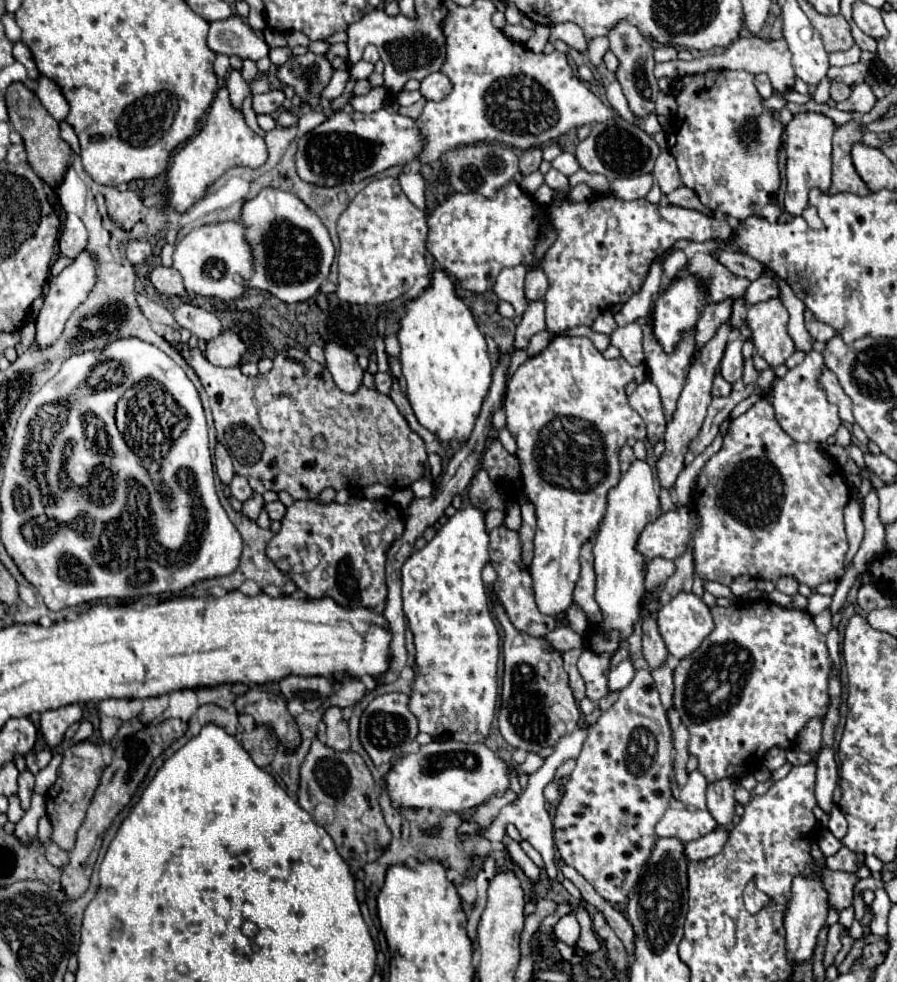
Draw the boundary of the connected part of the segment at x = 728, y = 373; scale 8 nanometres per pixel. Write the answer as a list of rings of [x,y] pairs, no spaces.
[[[735,339],[731,343],[727,343],[723,359],[721,359],[721,375],[729,381],[735,383],[737,379],[741,379],[743,375],[743,355],[741,355],[741,339]]]

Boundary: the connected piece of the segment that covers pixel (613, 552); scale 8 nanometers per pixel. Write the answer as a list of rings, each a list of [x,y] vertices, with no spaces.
[[[635,459],[629,471],[623,473],[619,483],[607,493],[607,511],[593,539],[595,573],[597,573],[595,599],[603,611],[605,629],[617,629],[621,633],[621,641],[631,635],[645,593],[643,585],[645,557],[635,551],[635,543],[643,527],[659,517],[659,509],[661,509],[659,493],[655,491],[653,471],[647,461]]]

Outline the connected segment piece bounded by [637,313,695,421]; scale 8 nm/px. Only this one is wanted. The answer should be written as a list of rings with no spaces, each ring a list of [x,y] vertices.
[[[651,313],[647,317],[637,319],[637,323],[643,329],[643,351],[645,351],[645,365],[647,365],[649,381],[659,389],[665,419],[671,421],[671,415],[675,413],[675,407],[677,407],[677,397],[685,385],[685,377],[687,377],[687,371],[691,365],[691,357],[693,357],[693,349],[695,349],[695,331],[691,331],[691,335],[683,335],[683,339],[679,339],[679,347],[675,347],[675,351],[671,355],[667,355],[663,351],[663,347],[659,347],[659,343],[655,343],[655,335],[651,335]]]

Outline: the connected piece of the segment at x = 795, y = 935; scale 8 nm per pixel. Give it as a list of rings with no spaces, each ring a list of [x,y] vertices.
[[[795,877],[793,879],[793,897],[789,901],[789,909],[785,913],[785,929],[787,929],[787,955],[791,961],[801,963],[811,959],[813,949],[817,945],[817,933],[821,931],[827,917],[827,895],[817,879],[811,877]]]

